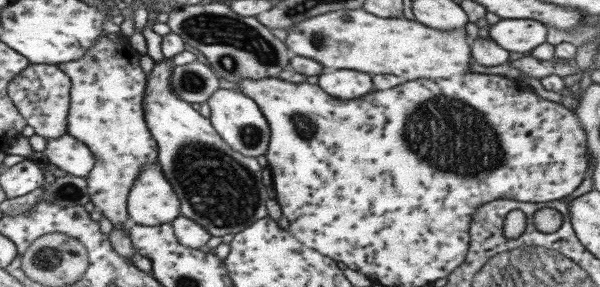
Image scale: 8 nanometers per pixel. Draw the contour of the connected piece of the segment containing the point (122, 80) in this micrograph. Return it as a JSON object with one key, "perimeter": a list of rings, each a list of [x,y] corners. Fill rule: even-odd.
{"perimeter":[[[100,35],[94,44],[84,51],[76,60],[57,64],[57,67],[68,76],[70,81],[68,114],[66,115],[66,132],[85,144],[92,153],[93,165],[88,172],[85,183],[89,201],[101,216],[112,223],[113,227],[128,227],[126,199],[134,182],[139,176],[140,168],[147,162],[157,160],[157,146],[148,132],[141,109],[145,75],[138,65],[139,54],[132,49],[129,41],[113,42],[106,35]]]}

